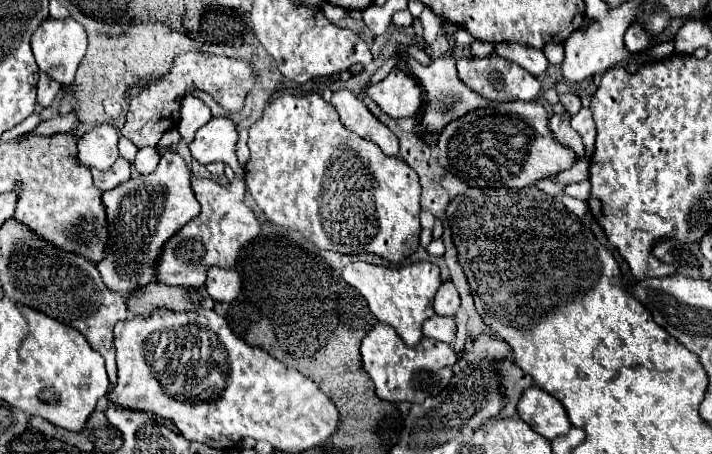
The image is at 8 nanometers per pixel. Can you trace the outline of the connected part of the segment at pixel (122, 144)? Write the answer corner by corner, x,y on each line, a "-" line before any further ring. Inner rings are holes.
121,136
118,142
120,156
126,158
130,164
134,163
138,148
127,138

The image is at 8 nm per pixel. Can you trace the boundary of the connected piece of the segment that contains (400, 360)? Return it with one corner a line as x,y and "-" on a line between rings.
376,324
362,340
364,370
376,386
376,394
388,402
414,402
422,404
426,398
438,396
454,378
456,354
450,344
422,338
416,348
410,348
388,324

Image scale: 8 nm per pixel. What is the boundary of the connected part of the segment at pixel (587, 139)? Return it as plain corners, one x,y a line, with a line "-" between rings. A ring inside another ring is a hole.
582,108
572,118
572,128
582,136
586,158
590,158
592,152
594,152
594,142
596,142
596,126
594,126
594,120
592,120
592,112
588,108

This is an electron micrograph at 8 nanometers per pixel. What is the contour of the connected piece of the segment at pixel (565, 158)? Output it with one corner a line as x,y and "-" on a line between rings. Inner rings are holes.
492,102
450,122
440,138
440,164
468,186
478,188
524,188
556,172
572,168
578,160
574,150
552,138
548,112
540,102

